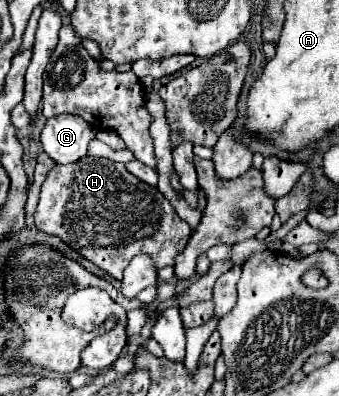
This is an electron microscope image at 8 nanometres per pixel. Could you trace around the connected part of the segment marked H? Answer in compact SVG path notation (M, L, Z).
M90 155L70 165L54 165L48 171L42 183L40 201L36 209L36 227L46 235L62 239L84 259L92 261L118 281L122 279L122 271L126 269L130 259L136 255L150 255L158 269L174 265L174 257L178 255L178 251L182 251L192 233L190 225L176 215L168 199L156 187L150 187L140 179L136 179L132 173L126 171L124 163Z

